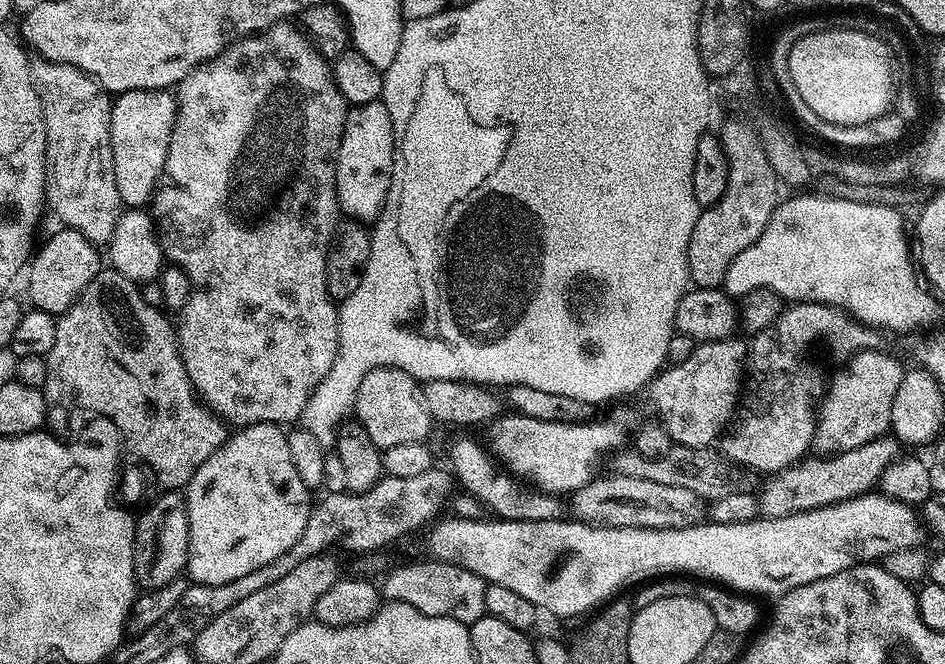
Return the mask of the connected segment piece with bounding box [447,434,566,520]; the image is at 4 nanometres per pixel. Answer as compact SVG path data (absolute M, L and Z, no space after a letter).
M460 434L448 448L447 467L455 483L459 487L461 484L478 503L485 504L492 511L489 513L493 517L502 520L558 520L565 515L565 501L563 504L560 501L563 499L557 493L546 492L536 486L527 488L524 485L527 483L523 479L513 476L511 472L501 467L485 445L484 448L478 441L471 440L468 434Z

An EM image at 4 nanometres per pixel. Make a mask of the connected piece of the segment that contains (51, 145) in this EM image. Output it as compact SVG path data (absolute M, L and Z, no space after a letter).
M37 59L32 64L32 81L36 83L36 93L42 102L46 122L47 203L56 211L63 227L78 230L78 234L94 245L107 245L122 211L118 182L114 182L114 154L110 142L113 97L104 91L96 79L82 70L69 64L51 64L49 60Z

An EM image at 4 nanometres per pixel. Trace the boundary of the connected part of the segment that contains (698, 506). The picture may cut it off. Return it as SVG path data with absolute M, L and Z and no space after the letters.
M597 475L595 480L579 488L577 492L571 493L570 512L577 521L601 528L662 530L663 528L690 528L705 519L705 501L696 496L694 490L682 490L682 486L662 486L662 482L650 482L650 478L615 475Z

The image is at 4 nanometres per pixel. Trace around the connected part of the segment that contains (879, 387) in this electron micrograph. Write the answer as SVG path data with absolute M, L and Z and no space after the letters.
M860 352L848 364L845 372L831 377L823 395L816 421L814 448L817 453L831 454L854 450L854 446L866 446L891 429L890 410L894 406L894 394L902 382L905 365L900 365L884 352Z

